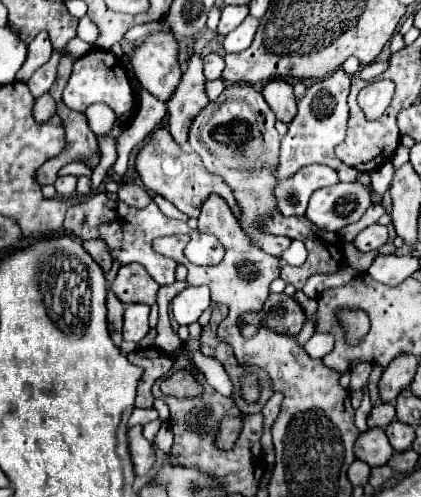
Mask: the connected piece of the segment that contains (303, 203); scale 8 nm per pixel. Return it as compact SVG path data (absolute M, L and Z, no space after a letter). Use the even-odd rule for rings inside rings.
M311 164L297 170L291 178L277 180L273 196L277 202L277 210L283 216L303 216L307 210L309 196L325 186L333 186L339 182L339 176L333 168Z

